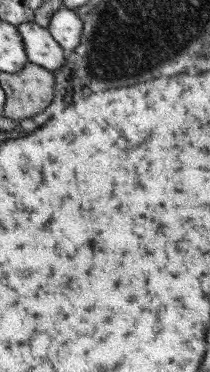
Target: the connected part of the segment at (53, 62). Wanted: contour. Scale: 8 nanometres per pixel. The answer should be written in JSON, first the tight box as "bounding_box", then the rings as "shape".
{"bounding_box":[17,21,67,72],"shape":[[[34,21],[21,23],[17,27],[19,33],[22,34],[25,52],[31,63],[50,72],[57,71],[65,65],[67,51],[59,46],[47,28],[40,27]]]}

